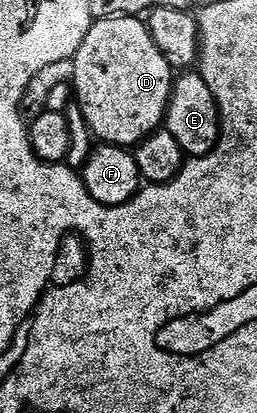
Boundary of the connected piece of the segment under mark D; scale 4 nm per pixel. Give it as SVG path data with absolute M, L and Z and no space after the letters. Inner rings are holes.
M96 18L74 62L73 95L96 140L131 149L164 126L171 104L173 72L142 18Z

